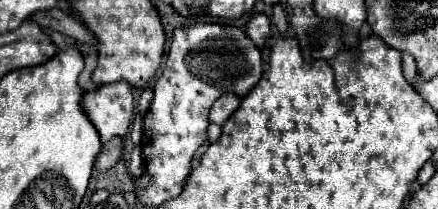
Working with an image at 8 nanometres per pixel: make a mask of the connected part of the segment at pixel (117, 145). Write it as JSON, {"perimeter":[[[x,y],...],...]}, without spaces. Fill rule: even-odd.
{"perimeter":[[[112,138],[110,142],[102,144],[102,150],[100,150],[100,154],[98,154],[96,162],[94,162],[94,168],[96,170],[108,170],[108,168],[112,168],[120,160],[122,150],[124,150],[122,138]]]}

